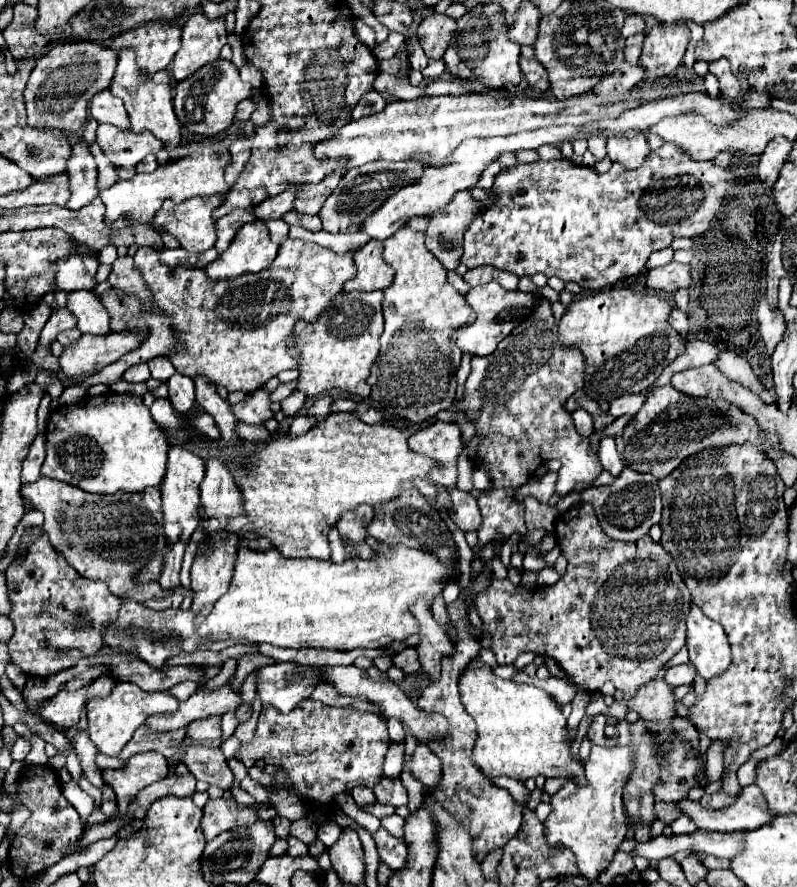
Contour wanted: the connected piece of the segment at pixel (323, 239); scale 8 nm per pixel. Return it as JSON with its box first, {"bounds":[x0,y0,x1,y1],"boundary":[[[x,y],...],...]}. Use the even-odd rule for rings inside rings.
{"bounds":[289,226,371,254],"boundary":[[[291,226],[291,232],[289,232],[289,238],[301,238],[301,240],[309,240],[309,242],[315,242],[315,244],[321,244],[321,246],[327,246],[331,250],[335,250],[337,254],[345,254],[347,250],[357,250],[361,246],[365,246],[371,236],[365,234],[365,232],[355,232],[355,234],[327,234],[325,230],[321,232],[309,232],[305,228],[299,228],[299,226]]]}

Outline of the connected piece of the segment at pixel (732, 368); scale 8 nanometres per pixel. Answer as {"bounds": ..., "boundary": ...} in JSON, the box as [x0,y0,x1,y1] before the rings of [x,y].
{"bounds":[713,352,775,402],"boundary":[[[719,352],[719,356],[713,362],[721,374],[725,374],[729,380],[739,382],[741,386],[749,388],[751,392],[755,392],[763,402],[775,402],[775,396],[771,390],[763,388],[763,384],[757,380],[757,376],[753,374],[749,362],[745,358],[741,358],[735,352]]]}

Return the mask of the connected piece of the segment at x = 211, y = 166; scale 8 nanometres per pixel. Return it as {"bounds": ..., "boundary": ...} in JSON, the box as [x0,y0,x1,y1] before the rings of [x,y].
{"bounds":[99,139,231,224],"boundary":[[[204,139],[199,142],[199,151],[192,158],[185,157],[171,164],[163,164],[151,174],[135,174],[131,180],[119,180],[111,188],[101,190],[99,196],[107,206],[105,222],[115,222],[117,218],[121,218],[121,214],[127,214],[129,220],[149,224],[165,200],[183,202],[193,196],[215,196],[215,194],[225,198],[231,190],[231,186],[225,182],[225,166],[231,162],[231,156],[225,150],[225,156],[219,154],[216,158],[213,141]]]}

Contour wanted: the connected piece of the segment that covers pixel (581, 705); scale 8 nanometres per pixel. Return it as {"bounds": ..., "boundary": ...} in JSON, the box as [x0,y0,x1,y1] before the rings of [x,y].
{"bounds":[567,691,590,741],"boundary":[[[578,691],[571,702],[572,712],[567,719],[567,726],[569,729],[569,737],[571,741],[576,738],[576,731],[582,718],[586,714],[586,707],[590,702],[590,696],[585,691]]]}

